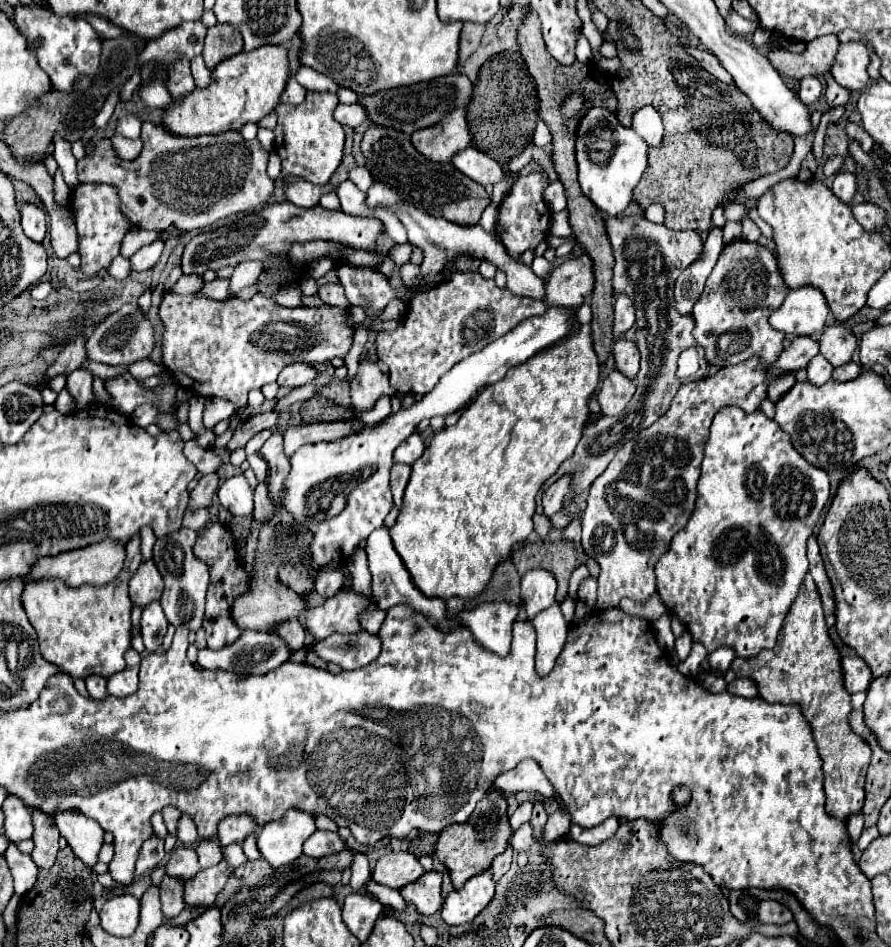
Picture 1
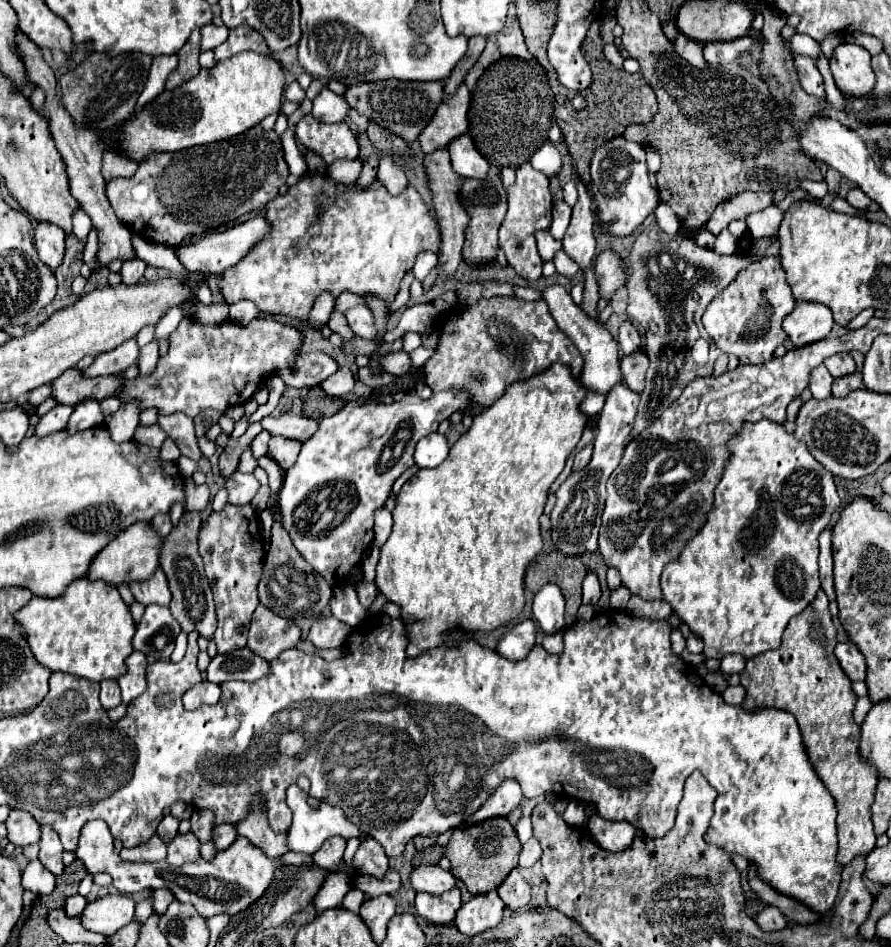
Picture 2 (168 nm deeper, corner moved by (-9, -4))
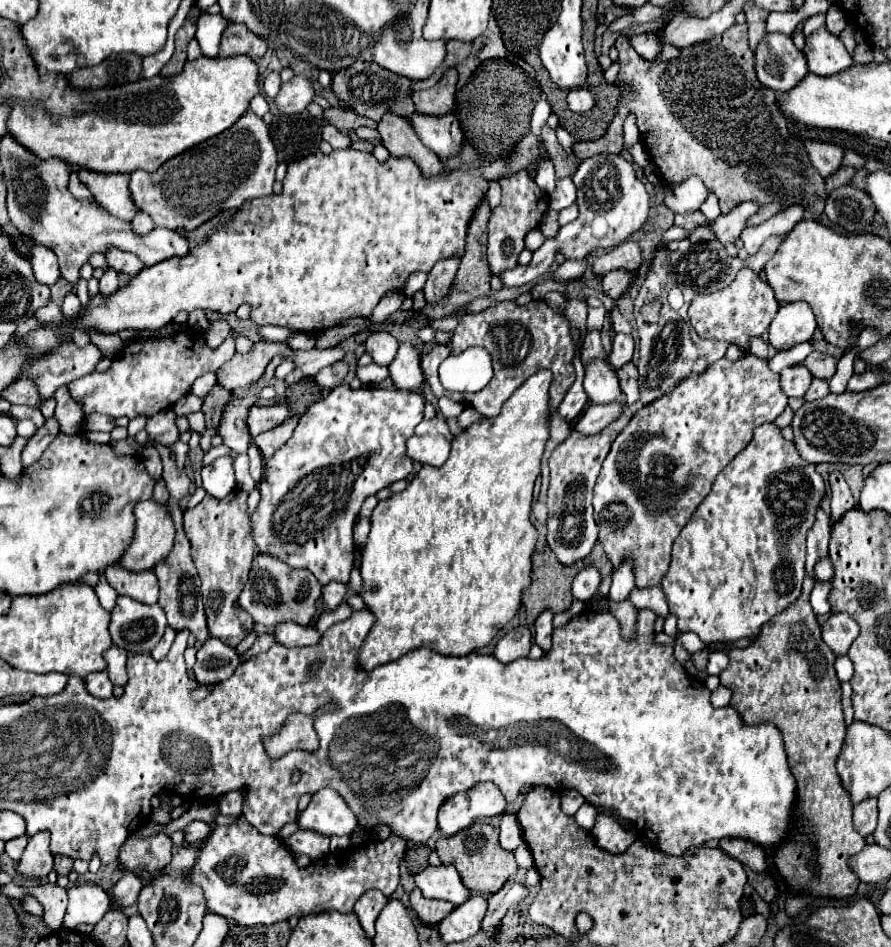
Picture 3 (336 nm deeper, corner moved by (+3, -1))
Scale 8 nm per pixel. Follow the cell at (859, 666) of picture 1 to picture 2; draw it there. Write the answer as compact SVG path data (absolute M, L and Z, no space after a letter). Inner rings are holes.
M852 641L838 643L834 653L836 653L842 669L846 671L846 675L852 681L864 681L866 679L866 661L864 661L862 653L858 651L858 647Z

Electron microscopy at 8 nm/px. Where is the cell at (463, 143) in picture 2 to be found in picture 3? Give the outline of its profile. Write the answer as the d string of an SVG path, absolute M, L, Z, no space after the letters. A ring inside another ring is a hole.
M414 114L410 120L416 132L420 132L422 144L434 150L442 160L456 158L462 152L464 136L460 132L460 124L454 114L430 116L430 118Z

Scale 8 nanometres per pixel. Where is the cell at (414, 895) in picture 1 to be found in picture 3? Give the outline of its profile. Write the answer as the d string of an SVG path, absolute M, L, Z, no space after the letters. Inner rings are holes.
M412 890L412 894L410 894L410 906L412 906L412 910L418 914L418 918L424 924L438 924L454 908L452 902L424 898L420 890Z

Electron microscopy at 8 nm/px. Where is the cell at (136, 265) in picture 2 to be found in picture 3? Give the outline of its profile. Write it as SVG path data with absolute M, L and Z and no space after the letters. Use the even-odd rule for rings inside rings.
M108 268L104 272L104 276L100 278L100 292L106 296L106 294L112 294L116 288L118 288L118 272L114 268Z

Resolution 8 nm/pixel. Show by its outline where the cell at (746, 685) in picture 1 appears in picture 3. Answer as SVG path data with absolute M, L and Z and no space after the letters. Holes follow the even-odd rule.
M718 686L718 688L712 692L712 704L714 704L714 706L726 706L726 704L730 702L730 694L732 694L730 688Z

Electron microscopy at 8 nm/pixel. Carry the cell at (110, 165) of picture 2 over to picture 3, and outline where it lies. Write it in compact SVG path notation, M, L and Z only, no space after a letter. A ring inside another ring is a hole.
M82 168L80 180L90 188L96 202L102 204L112 216L130 222L136 216L136 206L132 204L132 198L128 196L128 176L126 172L94 172Z

